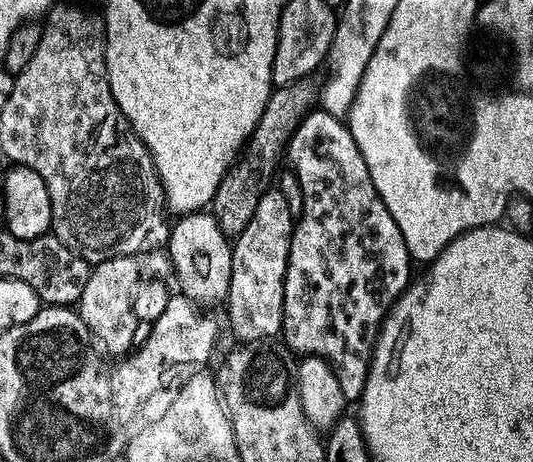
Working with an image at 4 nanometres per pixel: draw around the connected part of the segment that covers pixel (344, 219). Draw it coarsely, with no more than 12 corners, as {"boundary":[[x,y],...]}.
{"boundary":[[342,119],[287,158],[303,209],[283,341],[346,399],[411,281],[399,224]]}

